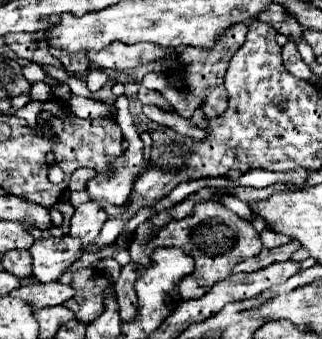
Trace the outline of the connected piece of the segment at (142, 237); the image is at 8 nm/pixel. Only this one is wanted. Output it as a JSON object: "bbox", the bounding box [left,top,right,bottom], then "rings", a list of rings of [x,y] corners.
{"bbox":[129,201,261,301],"rings":[[[203,201],[203,203],[195,205],[195,215],[181,219],[181,221],[171,221],[159,233],[151,233],[151,227],[147,223],[139,225],[129,243],[131,259],[135,263],[141,263],[143,267],[147,267],[151,263],[149,259],[151,259],[153,249],[161,247],[161,245],[181,247],[187,255],[191,255],[195,259],[195,273],[185,277],[179,285],[183,301],[203,297],[217,281],[227,279],[233,273],[233,267],[237,263],[245,261],[249,257],[255,257],[261,251],[261,239],[259,239],[259,233],[255,231],[255,227],[251,225],[251,221],[235,215],[233,211],[229,211],[227,207],[223,207],[221,203],[215,203],[215,201]]]}

